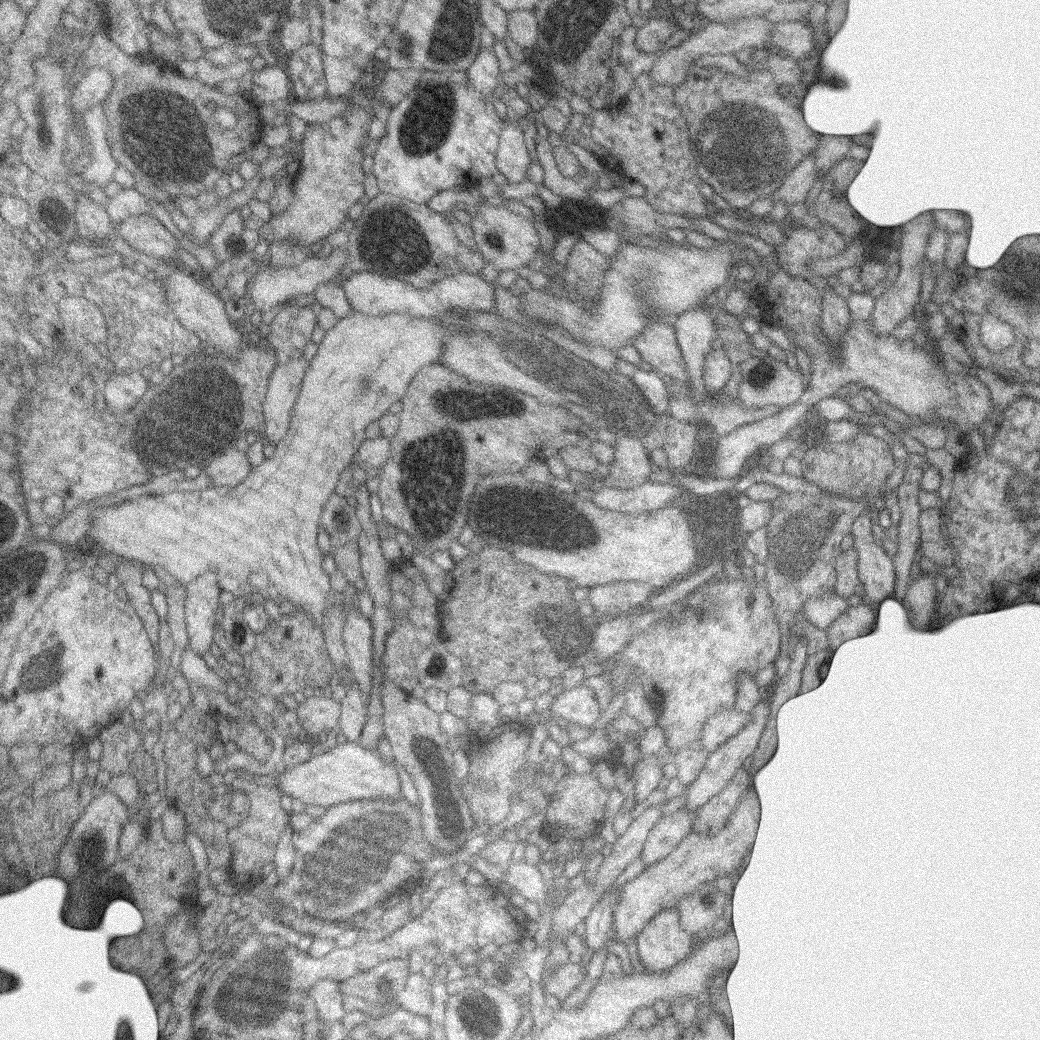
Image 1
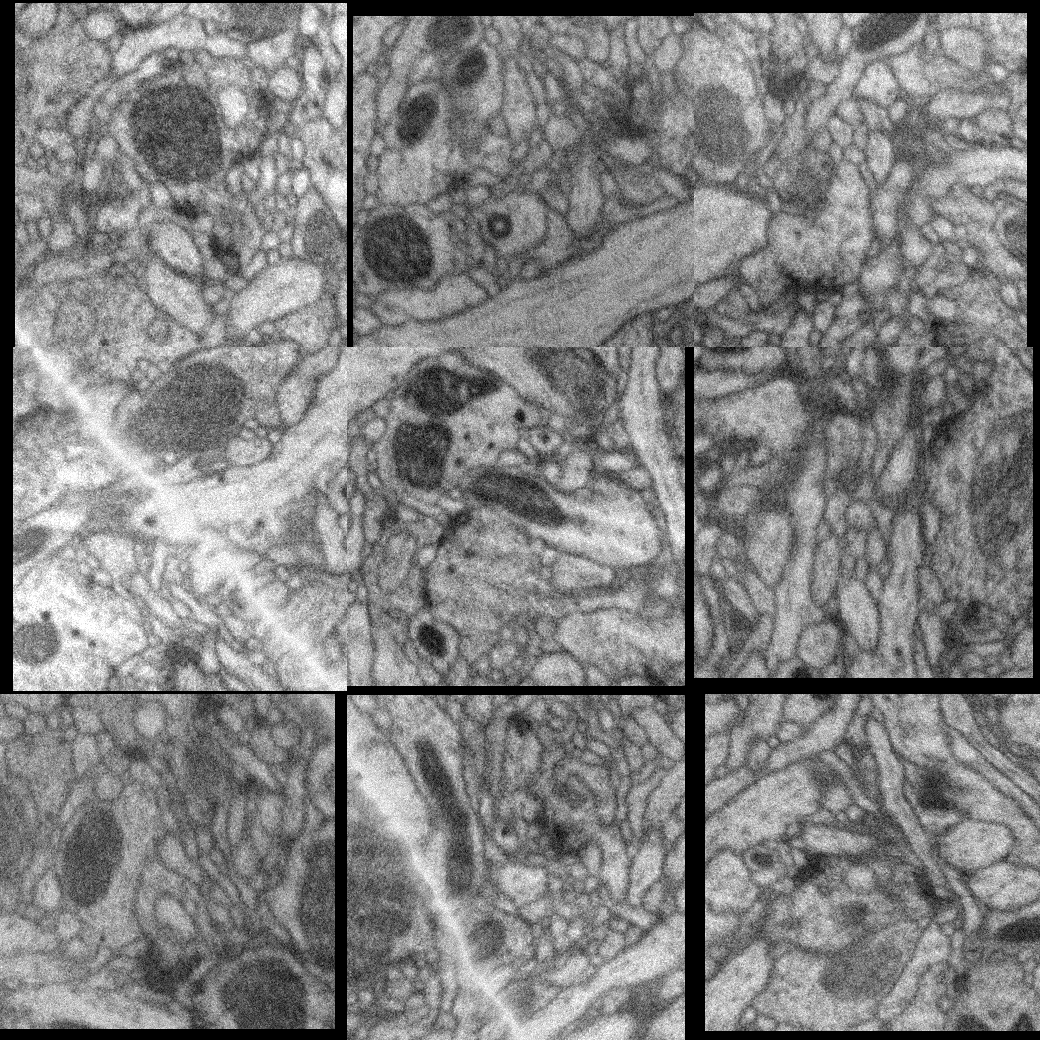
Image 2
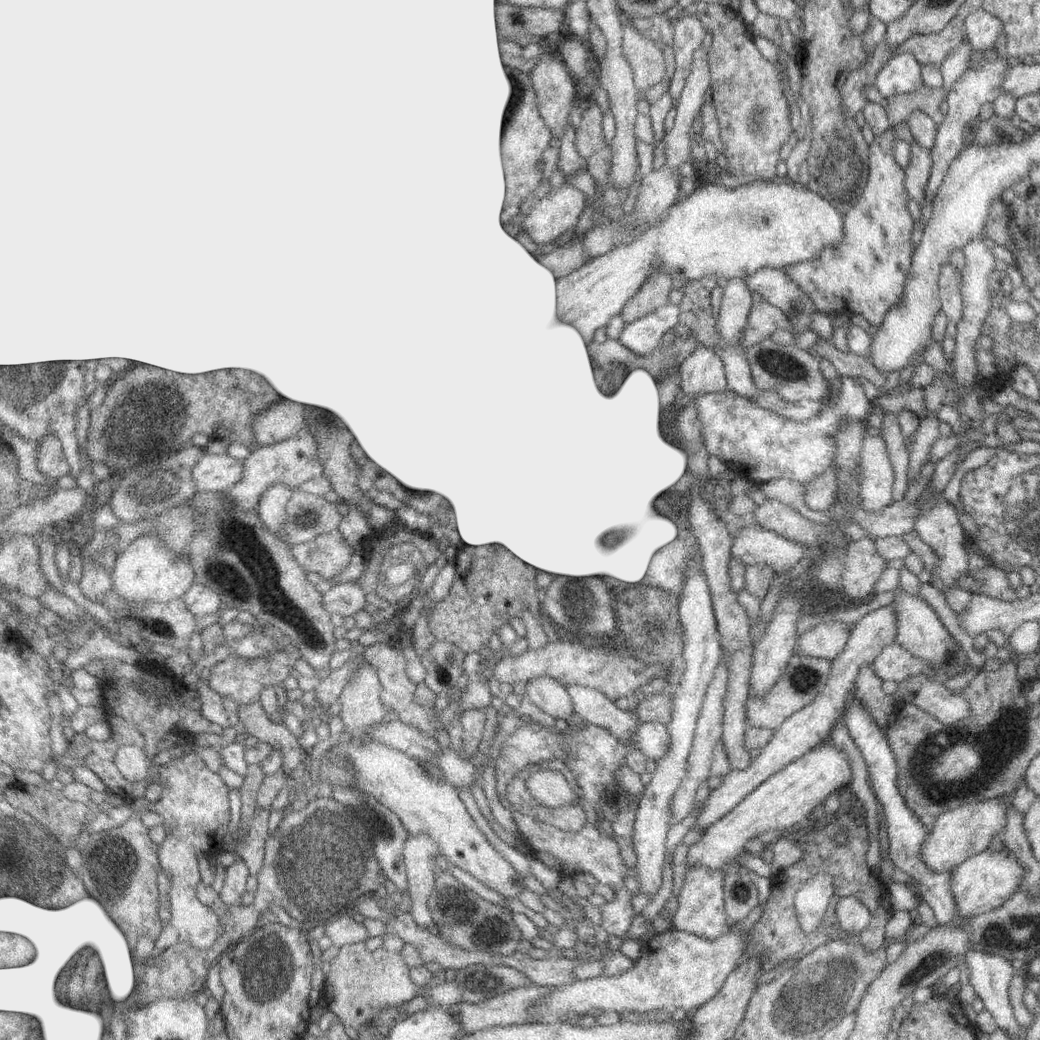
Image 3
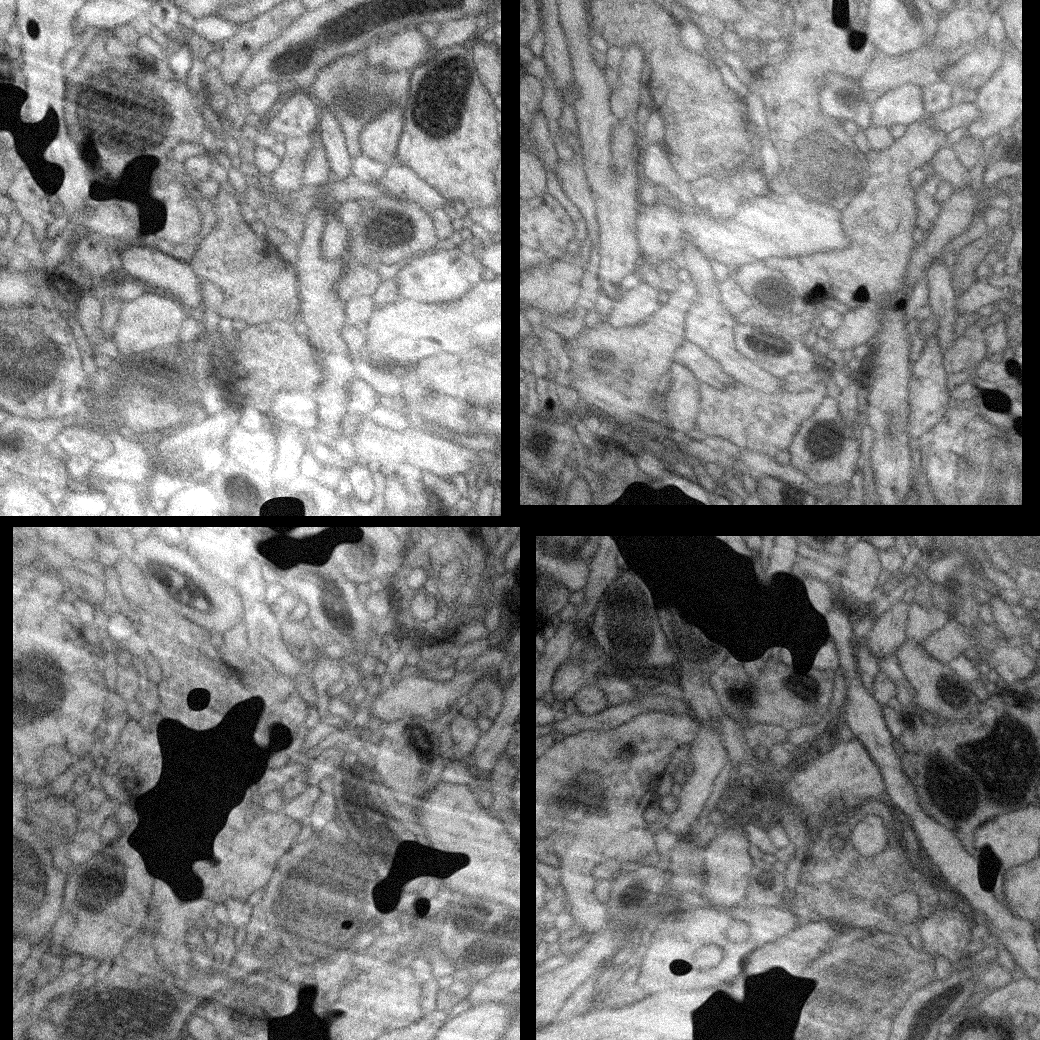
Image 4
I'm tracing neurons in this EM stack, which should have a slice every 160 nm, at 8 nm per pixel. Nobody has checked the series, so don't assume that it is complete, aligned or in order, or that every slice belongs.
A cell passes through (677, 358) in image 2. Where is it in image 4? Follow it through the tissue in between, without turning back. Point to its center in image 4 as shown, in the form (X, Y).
(707, 370)

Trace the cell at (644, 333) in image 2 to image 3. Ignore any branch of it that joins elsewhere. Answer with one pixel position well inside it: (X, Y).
(654, 295)

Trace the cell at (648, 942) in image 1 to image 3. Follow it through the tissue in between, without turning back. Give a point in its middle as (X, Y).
(703, 909)

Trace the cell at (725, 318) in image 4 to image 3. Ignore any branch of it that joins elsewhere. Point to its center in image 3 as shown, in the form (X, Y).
(738, 300)

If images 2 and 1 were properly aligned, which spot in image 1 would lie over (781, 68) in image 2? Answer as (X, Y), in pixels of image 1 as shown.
(803, 77)

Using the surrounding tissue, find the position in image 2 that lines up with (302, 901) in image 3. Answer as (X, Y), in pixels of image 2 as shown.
(311, 940)

